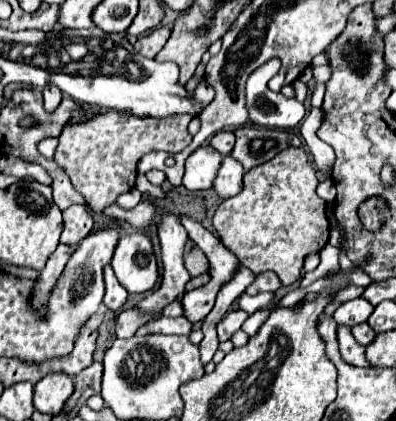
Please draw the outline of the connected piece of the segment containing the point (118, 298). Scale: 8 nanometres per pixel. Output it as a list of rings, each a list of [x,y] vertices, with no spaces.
[[[107,264],[105,266],[105,298],[103,298],[103,304],[109,310],[119,310],[123,306],[123,302],[127,300],[127,294],[129,292],[125,292],[125,288],[117,282],[113,268]]]

